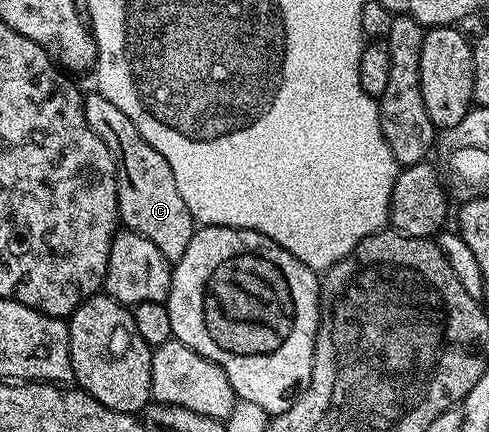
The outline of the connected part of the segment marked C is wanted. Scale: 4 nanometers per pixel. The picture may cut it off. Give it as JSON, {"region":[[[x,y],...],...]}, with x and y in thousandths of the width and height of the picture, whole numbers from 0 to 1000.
{"region":[[[207,215],[190,218],[174,222],[168,250],[188,308],[221,336],[241,387],[241,502],[247,523],[260,535],[286,539],[286,549],[303,549],[303,558],[335,586],[348,611],[364,609],[368,595],[376,595],[376,576],[384,576],[384,558],[393,558],[401,512],[384,475],[376,475],[368,438],[360,438],[360,410],[352,410],[344,373],[335,373],[335,363],[327,363],[294,317],[286,317],[278,289],[270,289],[270,280],[262,280],[262,271],[221,234],[221,225]]]}

